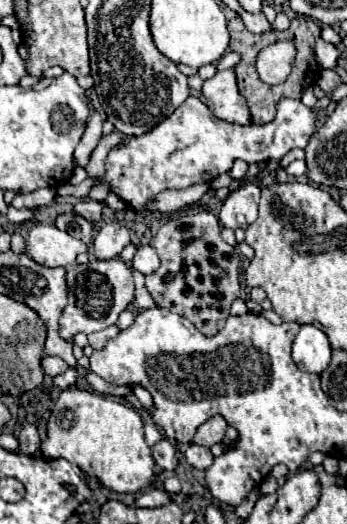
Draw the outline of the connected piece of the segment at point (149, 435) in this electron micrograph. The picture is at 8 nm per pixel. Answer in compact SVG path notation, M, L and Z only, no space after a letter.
M146 422L144 430L146 430L146 442L148 442L148 446L154 446L158 440L162 440L162 434L160 434L160 430L158 430L158 426L154 422Z

